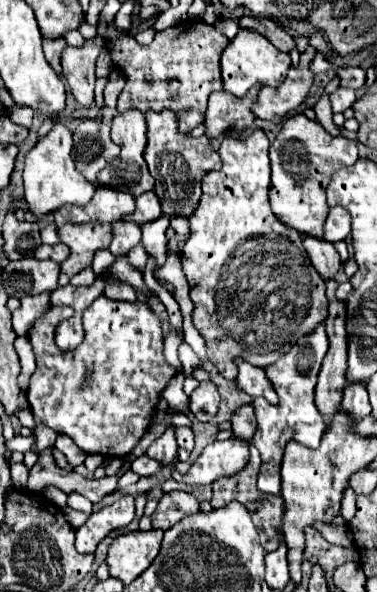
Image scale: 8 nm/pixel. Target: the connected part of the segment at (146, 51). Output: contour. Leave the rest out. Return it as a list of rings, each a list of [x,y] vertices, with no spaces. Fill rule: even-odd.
[[[201,20],[161,30],[155,34],[155,40],[149,46],[141,46],[133,38],[121,38],[121,36],[125,34],[119,32],[115,24],[111,24],[107,48],[111,52],[115,66],[127,78],[127,84],[119,94],[117,110],[127,112],[129,108],[137,108],[143,114],[147,110],[155,112],[173,110],[177,112],[177,118],[181,122],[179,130],[183,134],[201,124],[205,118],[209,94],[215,90],[223,90],[219,58],[221,52],[225,50],[225,44],[229,42],[227,36],[215,30],[215,26],[209,26]],[[169,80],[181,82],[179,90],[175,90],[173,94],[169,94]]]

